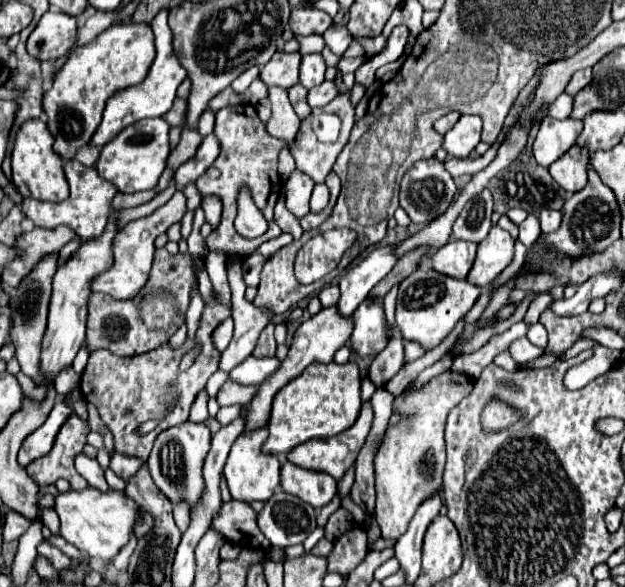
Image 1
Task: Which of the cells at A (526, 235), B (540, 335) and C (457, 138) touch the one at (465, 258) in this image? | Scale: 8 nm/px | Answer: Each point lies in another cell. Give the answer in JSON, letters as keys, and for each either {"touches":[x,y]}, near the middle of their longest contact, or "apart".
{"A":"apart","B":"apart","C":"apart"}

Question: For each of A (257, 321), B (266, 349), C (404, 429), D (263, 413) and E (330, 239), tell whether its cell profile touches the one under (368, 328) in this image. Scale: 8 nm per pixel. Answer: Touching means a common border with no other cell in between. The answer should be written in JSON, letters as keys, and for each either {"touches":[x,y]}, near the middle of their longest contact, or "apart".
{"A":"apart","B":"apart","C":"apart","D":{"touches":[352,328]},"E":"apart"}

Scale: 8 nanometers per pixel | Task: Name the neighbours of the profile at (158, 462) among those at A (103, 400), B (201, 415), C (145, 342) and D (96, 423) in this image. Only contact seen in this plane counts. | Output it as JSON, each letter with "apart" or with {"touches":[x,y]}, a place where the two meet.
{"A":{"touches":[162,433]},"B":{"touches":[196,422]},"C":"apart","D":"apart"}

